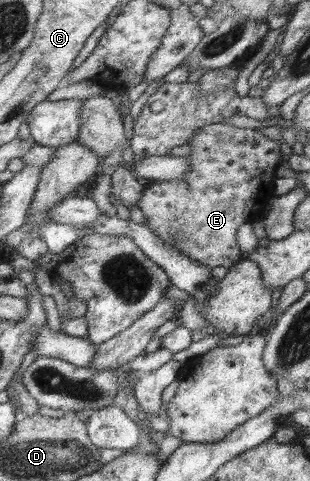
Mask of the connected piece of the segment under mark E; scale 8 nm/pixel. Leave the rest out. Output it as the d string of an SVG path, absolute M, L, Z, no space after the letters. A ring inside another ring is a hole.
M216 123L209 125L207 128L200 129L194 138L188 141L190 152L187 154L189 167L184 171L184 174L177 179L153 181L150 186L146 185L143 188L142 196L137 200L137 206L142 210L145 216L145 225L155 233L158 238L161 238L168 244L173 244L192 260L214 268L214 266L224 266L224 268L230 269L238 261L244 258L243 252L239 249L239 243L237 232L239 226L242 226L245 222L254 222L266 212L266 206L269 206L269 202L274 194L274 180L276 178L276 169L280 164L279 153L281 152L279 144L273 141L269 137L263 136L263 130L251 130L250 128L236 128L230 123Z

